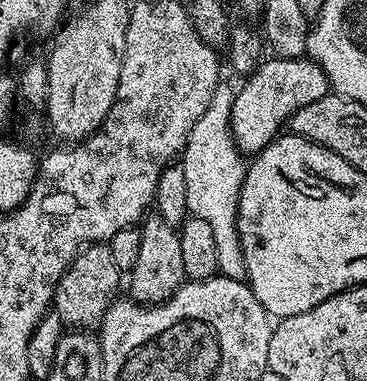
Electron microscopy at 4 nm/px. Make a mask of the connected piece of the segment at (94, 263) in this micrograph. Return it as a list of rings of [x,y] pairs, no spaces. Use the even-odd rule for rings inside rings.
[[[107,242],[85,246],[58,281],[54,313],[69,328],[99,328],[113,299],[117,298],[119,291],[116,290],[119,287],[122,287],[122,272],[118,265],[114,265],[114,256],[110,253]]]

